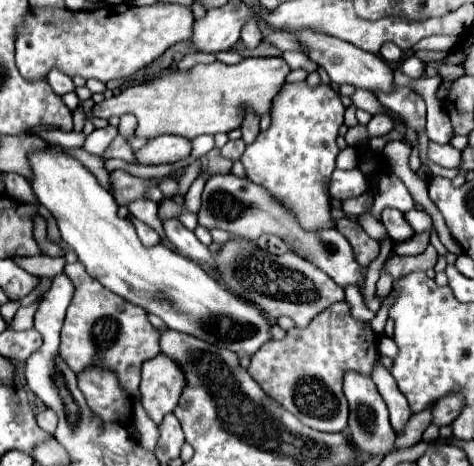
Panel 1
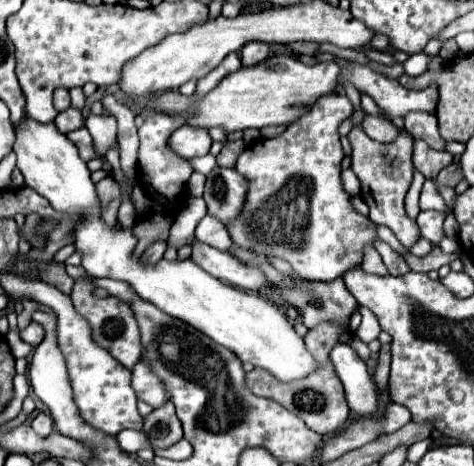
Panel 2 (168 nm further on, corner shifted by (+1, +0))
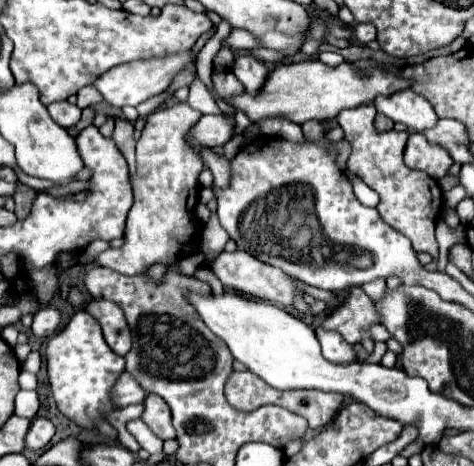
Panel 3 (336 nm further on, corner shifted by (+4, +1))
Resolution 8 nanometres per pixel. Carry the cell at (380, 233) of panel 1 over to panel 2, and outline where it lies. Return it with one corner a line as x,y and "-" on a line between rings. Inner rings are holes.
375,239
375,249
377,249
379,255
383,257
383,263
385,263
387,269
389,269
389,275
405,275
405,273
409,271
405,259
403,259
399,253
395,253
385,241

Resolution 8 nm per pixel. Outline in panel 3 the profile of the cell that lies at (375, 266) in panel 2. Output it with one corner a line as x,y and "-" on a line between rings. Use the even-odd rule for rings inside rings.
374,280
374,282
370,282
370,284
364,284
362,286
362,290
376,302
376,298
380,298
380,296
384,296
384,290
386,290
386,282
384,280

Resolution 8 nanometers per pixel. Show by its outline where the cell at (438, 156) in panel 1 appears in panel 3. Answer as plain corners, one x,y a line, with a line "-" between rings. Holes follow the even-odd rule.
410,134
404,150
404,162
408,168
422,170
436,180
442,178
452,166
450,154
442,146
424,140
422,134

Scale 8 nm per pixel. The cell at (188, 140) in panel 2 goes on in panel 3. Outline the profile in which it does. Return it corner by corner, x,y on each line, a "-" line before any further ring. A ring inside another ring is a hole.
226,114
202,116
200,122
192,128
192,140
208,148
222,148
234,136
234,118

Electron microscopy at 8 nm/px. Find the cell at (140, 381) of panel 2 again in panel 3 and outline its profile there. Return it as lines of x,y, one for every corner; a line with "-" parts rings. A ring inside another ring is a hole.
122,372
116,386
112,388
110,398
112,398
112,404
116,408
124,408
124,406
130,406
130,404
144,402
146,392
140,388
140,384
136,384
136,380
128,372

